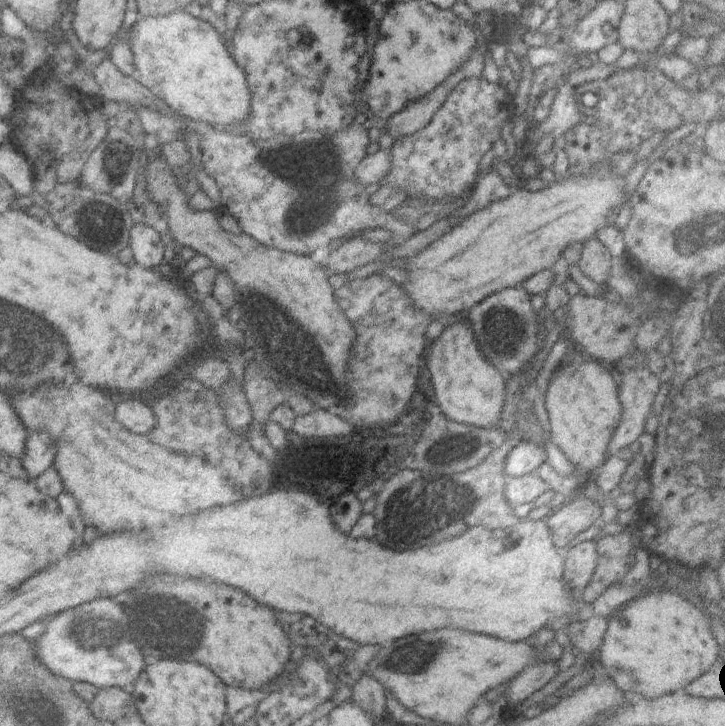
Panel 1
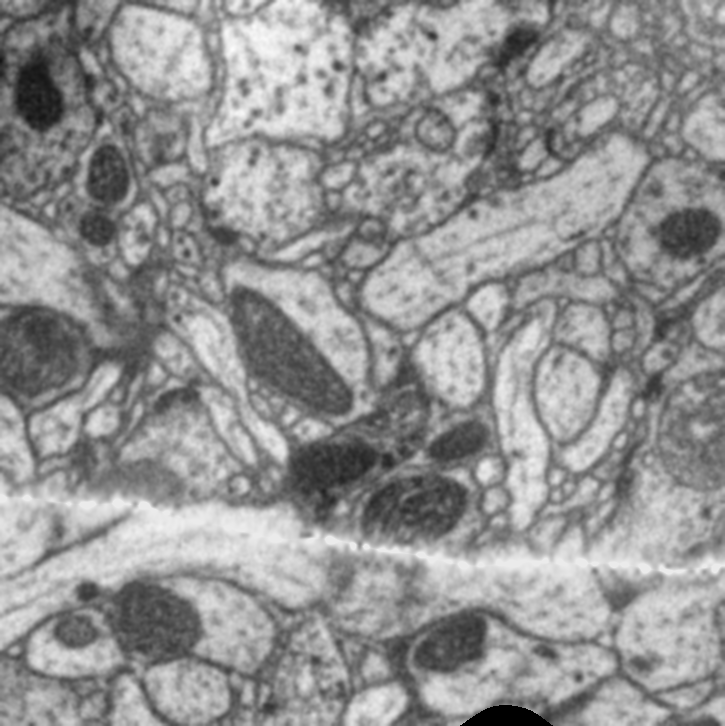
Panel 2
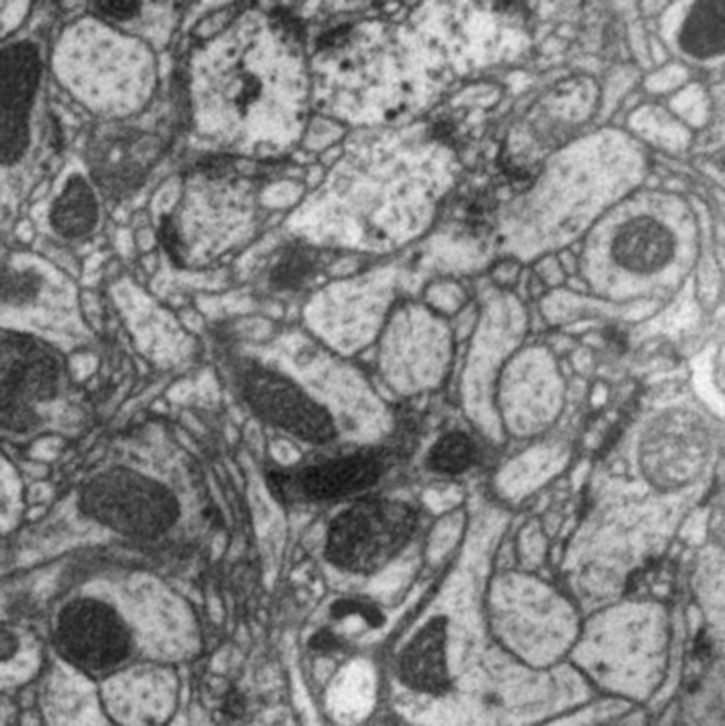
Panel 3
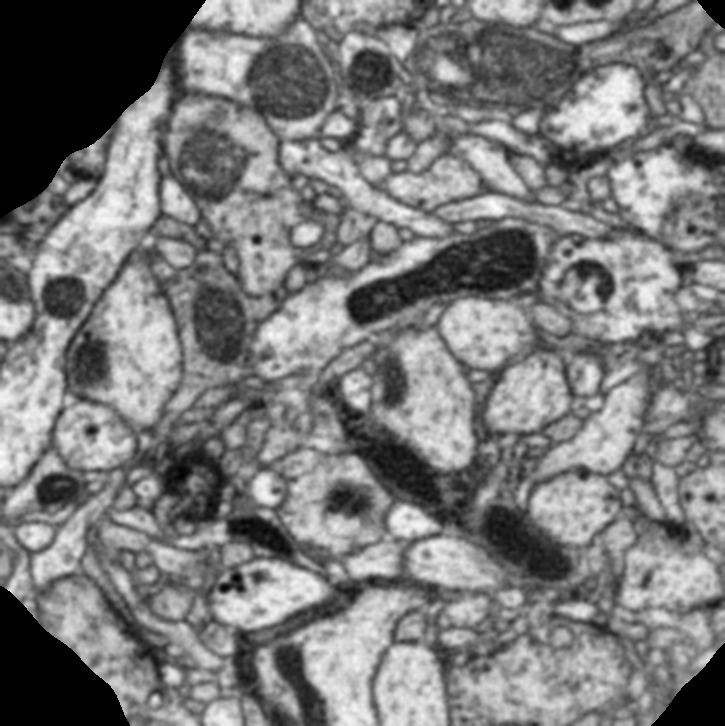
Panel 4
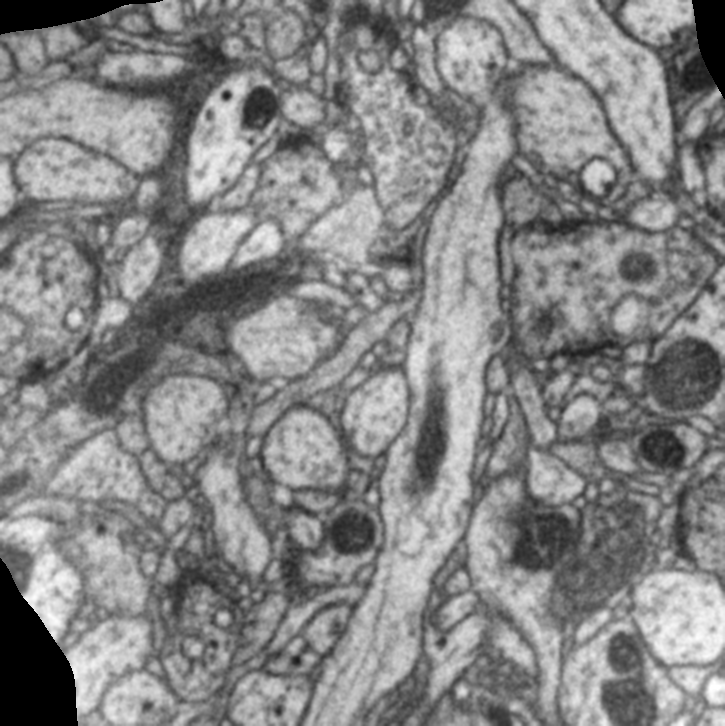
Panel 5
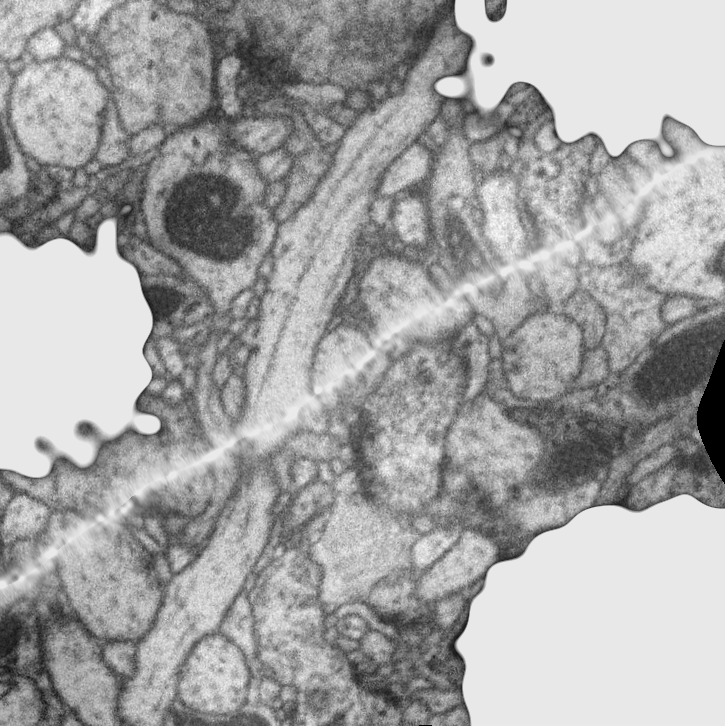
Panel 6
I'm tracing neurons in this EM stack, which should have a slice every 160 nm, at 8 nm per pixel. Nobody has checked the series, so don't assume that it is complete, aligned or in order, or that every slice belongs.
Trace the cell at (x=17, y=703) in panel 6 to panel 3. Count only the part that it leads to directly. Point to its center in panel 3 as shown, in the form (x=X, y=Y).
(x=0, y=658)

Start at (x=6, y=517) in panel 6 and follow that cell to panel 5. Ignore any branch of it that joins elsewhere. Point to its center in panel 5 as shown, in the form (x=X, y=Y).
(x=655, y=211)

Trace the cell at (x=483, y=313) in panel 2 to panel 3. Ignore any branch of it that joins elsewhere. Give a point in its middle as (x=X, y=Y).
(x=445, y=295)

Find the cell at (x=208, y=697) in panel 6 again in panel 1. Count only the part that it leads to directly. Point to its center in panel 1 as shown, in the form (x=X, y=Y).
(x=180, y=702)

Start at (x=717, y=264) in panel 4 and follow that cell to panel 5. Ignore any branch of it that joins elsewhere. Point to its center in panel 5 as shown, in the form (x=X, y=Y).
(x=322, y=629)

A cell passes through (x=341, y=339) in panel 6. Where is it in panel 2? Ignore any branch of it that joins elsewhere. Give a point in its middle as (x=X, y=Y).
(x=524, y=229)

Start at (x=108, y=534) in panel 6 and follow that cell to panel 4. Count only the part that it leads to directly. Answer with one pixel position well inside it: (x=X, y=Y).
(x=127, y=355)

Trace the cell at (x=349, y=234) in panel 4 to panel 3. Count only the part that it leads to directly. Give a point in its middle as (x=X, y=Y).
(x=169, y=278)

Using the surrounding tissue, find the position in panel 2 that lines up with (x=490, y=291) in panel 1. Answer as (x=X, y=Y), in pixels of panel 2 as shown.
(x=481, y=290)

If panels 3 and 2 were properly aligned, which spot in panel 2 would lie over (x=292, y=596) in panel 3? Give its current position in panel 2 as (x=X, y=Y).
(x=340, y=580)

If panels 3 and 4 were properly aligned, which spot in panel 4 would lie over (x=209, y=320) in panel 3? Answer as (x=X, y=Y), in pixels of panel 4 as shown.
(x=402, y=242)

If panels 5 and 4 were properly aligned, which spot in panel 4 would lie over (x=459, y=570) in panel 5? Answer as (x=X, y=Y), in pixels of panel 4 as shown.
(x=566, y=176)

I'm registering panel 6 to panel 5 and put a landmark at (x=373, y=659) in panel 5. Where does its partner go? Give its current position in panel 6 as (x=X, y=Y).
(x=385, y=114)

